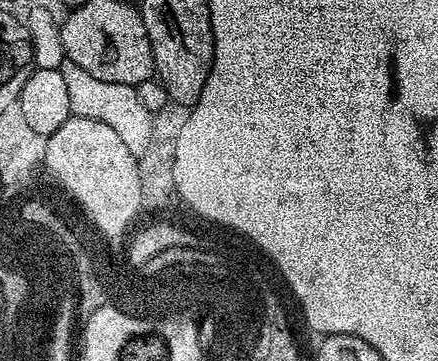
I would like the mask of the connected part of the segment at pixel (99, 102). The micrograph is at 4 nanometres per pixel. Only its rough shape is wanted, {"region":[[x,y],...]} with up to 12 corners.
{"region":[[61,70],[72,116],[101,121],[144,151],[153,112],[135,88]]}

